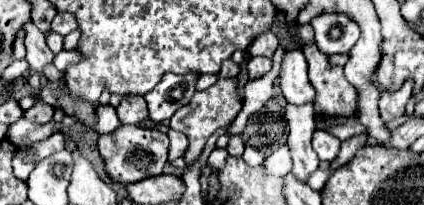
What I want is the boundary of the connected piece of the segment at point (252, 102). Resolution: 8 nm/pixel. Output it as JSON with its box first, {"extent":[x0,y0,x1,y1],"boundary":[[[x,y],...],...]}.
{"extent":[228,46,284,136],"boundary":[[[280,46],[278,52],[274,54],[274,68],[272,68],[272,72],[268,72],[266,76],[262,76],[262,78],[258,78],[258,80],[246,82],[246,86],[244,86],[244,94],[246,94],[246,98],[244,98],[244,108],[242,108],[242,112],[236,116],[236,120],[228,126],[228,136],[234,136],[234,134],[242,132],[244,126],[246,126],[246,122],[248,122],[248,118],[250,118],[252,114],[256,114],[256,112],[272,98],[272,92],[274,92],[272,86],[274,86],[274,80],[278,78],[282,54],[284,54],[284,48]]]}

